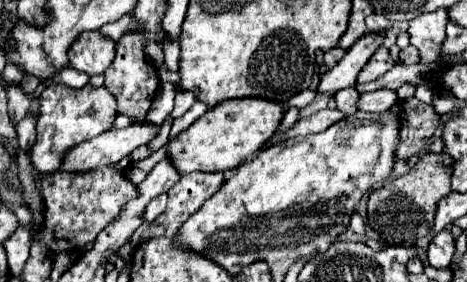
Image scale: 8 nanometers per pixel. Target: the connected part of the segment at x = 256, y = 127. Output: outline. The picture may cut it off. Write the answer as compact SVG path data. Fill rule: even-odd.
M257 97L219 103L167 143L167 157L171 159L179 175L187 175L193 171L215 173L235 169L263 147L263 143L279 127L281 117L283 109L279 103L263 101Z

